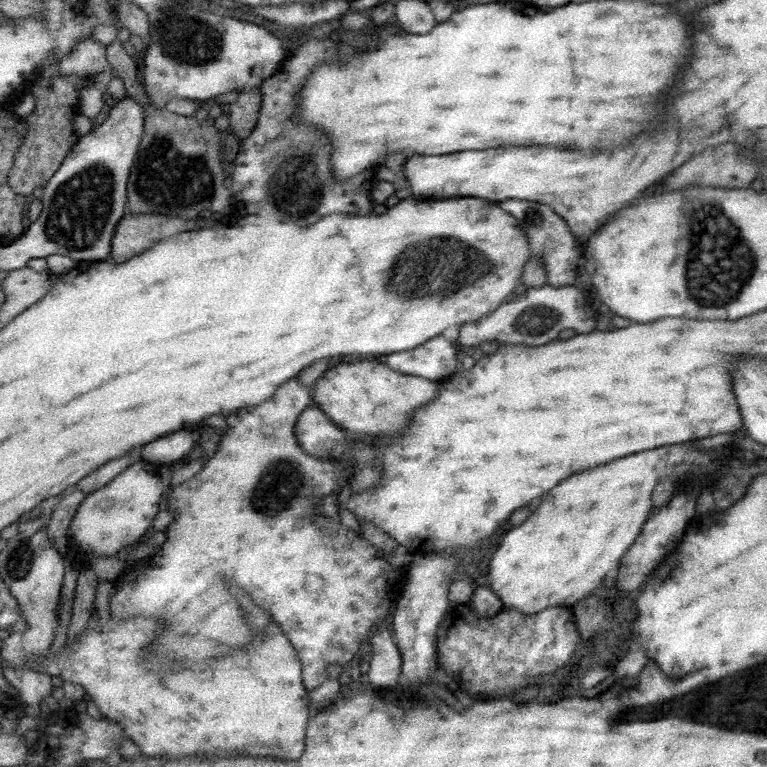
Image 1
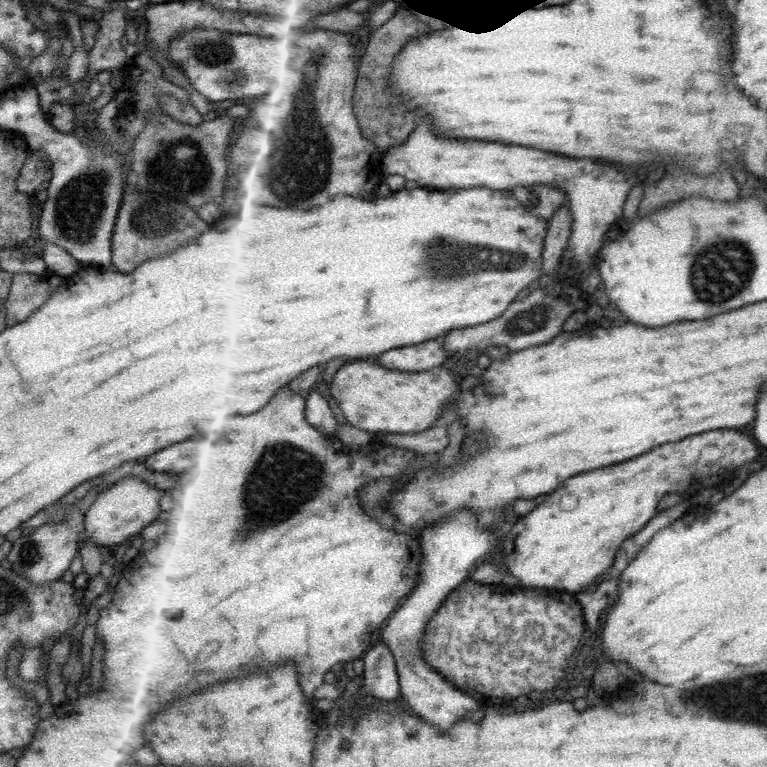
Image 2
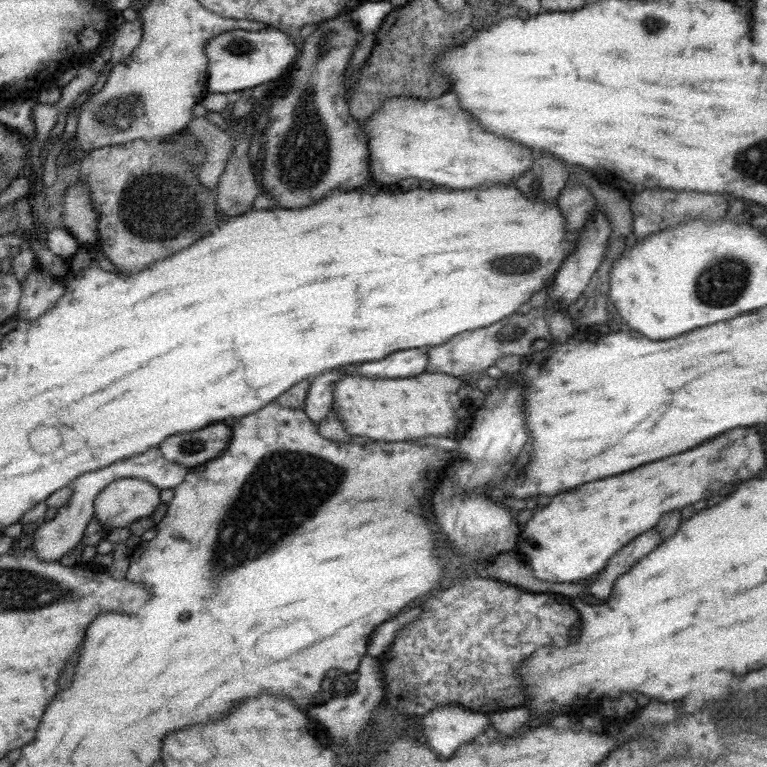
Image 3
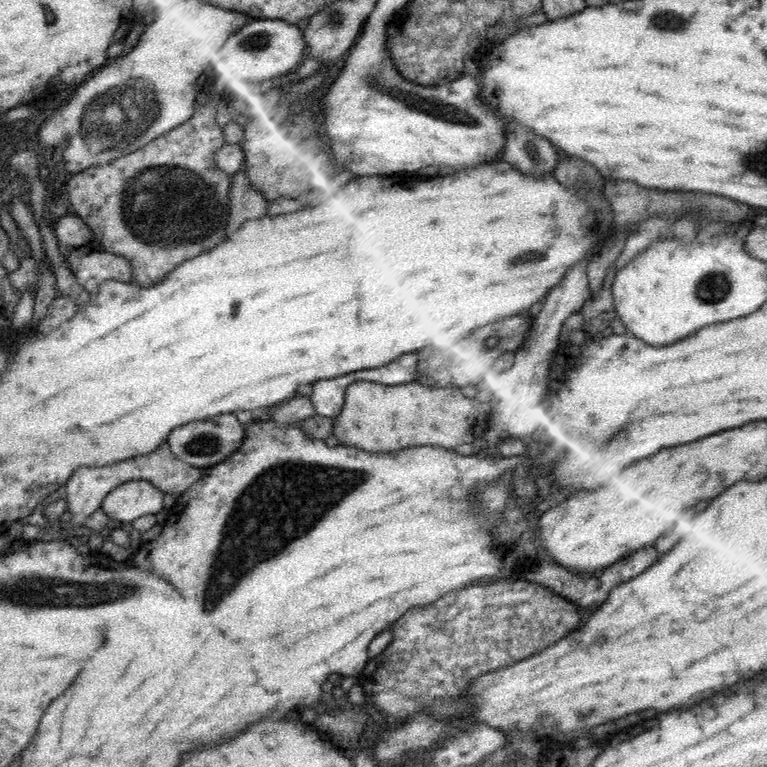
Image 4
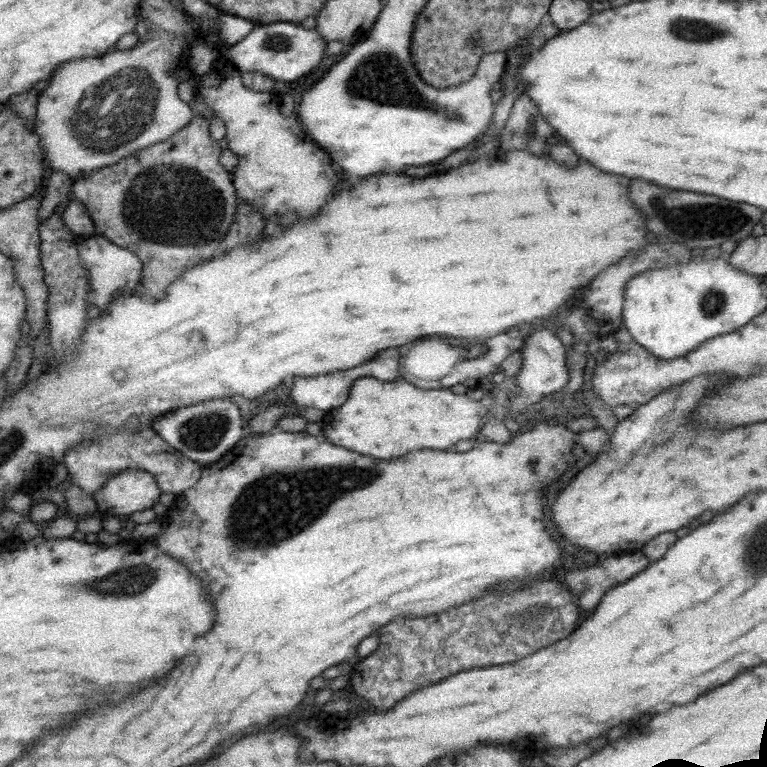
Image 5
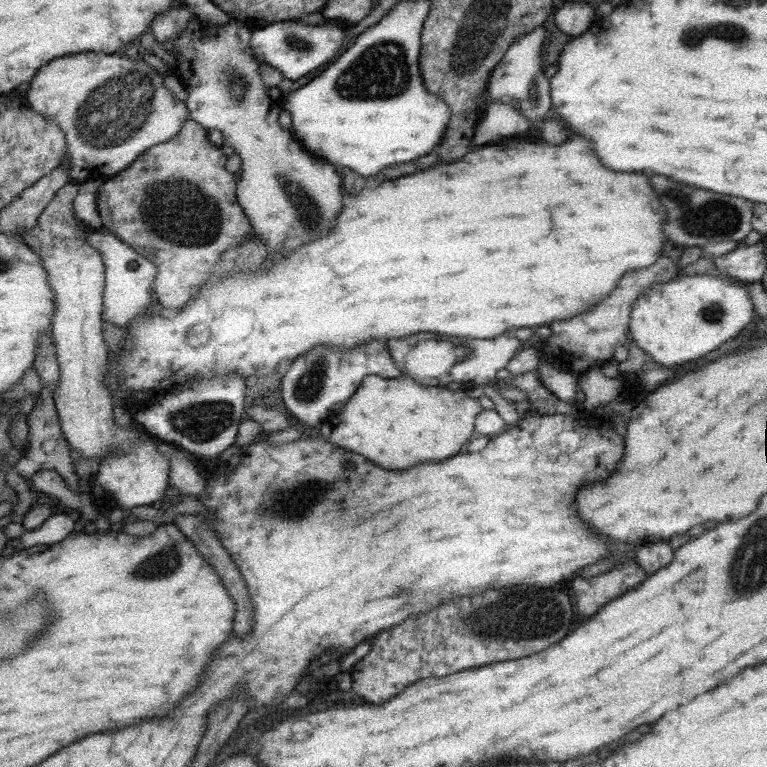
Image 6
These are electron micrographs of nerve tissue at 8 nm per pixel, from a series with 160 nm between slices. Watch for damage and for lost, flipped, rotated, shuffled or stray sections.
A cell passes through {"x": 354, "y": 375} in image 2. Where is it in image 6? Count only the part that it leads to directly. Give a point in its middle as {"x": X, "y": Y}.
{"x": 394, "y": 422}

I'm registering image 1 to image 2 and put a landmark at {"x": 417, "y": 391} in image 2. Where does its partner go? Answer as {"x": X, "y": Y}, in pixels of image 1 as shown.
{"x": 416, "y": 396}

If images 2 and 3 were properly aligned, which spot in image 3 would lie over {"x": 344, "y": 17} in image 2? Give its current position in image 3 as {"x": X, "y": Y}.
{"x": 343, "y": 22}

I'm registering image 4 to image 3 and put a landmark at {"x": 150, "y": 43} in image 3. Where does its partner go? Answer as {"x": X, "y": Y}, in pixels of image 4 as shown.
{"x": 154, "y": 46}

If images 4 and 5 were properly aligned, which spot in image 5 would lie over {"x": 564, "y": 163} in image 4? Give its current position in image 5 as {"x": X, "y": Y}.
{"x": 567, "y": 166}

